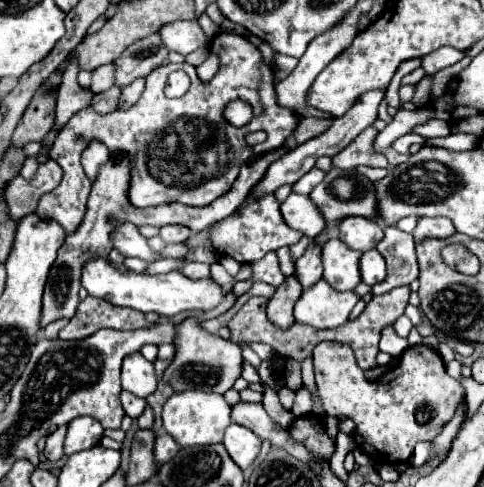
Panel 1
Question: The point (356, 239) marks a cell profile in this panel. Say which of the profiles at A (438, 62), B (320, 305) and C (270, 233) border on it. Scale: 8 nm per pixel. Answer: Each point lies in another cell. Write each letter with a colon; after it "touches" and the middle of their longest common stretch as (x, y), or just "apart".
A: apart
B: apart
C: apart

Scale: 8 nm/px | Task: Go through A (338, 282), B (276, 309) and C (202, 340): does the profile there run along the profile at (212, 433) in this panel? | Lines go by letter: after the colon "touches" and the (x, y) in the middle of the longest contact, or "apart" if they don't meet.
A: apart
B: apart
C: touches (199, 389)

